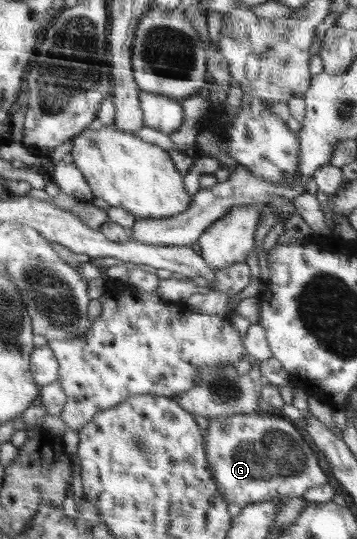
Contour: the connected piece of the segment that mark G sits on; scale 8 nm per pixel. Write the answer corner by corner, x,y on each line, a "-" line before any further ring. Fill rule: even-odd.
261,412
253,414
236,414
228,417
214,416
214,418
208,419
207,429
202,431
202,439
206,445
206,457
209,462
213,477
218,489
220,490
221,496
229,502
230,505
235,504
240,507
251,503
263,502
264,500
274,499
277,495
282,497
302,497
303,493
309,488
318,487
319,485
327,483
327,476
325,472
319,467
317,458
313,455
311,446
305,441
304,433
293,424
288,422
281,417
275,417
274,415
263,415

